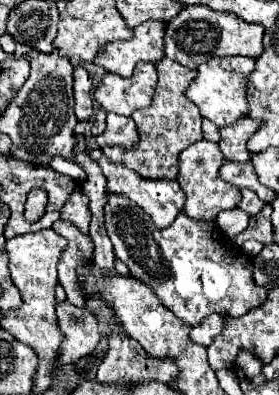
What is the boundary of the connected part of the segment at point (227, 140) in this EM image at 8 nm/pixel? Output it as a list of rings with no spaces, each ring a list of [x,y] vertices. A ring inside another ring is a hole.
[[[245,118],[239,120],[233,126],[225,126],[221,130],[221,142],[219,148],[223,152],[223,156],[227,160],[237,160],[237,162],[245,162],[251,160],[251,152],[247,150],[247,140],[259,130],[259,122]]]

